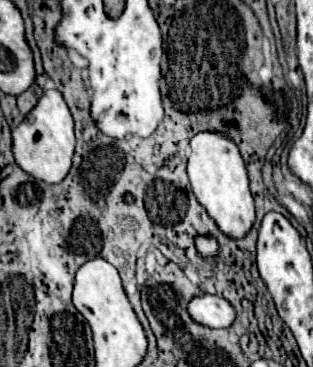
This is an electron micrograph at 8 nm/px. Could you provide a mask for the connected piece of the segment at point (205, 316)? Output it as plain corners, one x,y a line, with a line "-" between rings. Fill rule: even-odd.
197,294
187,304
193,322
209,328
229,328
233,324
233,306
213,294

